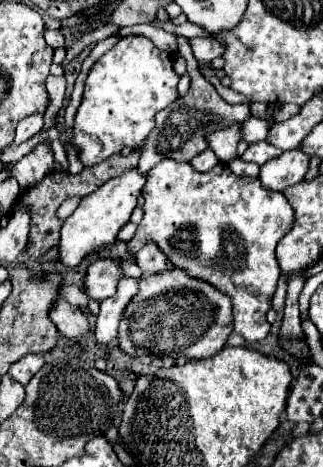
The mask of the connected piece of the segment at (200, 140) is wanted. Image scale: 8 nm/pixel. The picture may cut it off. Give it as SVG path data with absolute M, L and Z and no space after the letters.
M177 37L178 53L187 61L187 71L191 75L191 89L185 97L181 97L175 105L171 105L171 109L163 109L157 113L155 121L155 129L147 135L145 147L141 151L141 159L137 169L147 173L149 169L153 169L159 161L163 159L175 159L175 161L191 161L195 155L199 155L201 151L205 151L209 147L207 143L207 135L215 133L219 129L225 129L229 125L239 125L243 121L247 121L251 117L251 109L245 103L239 105L229 105L219 93L217 89L199 73L199 65L195 61L192 48L187 38Z

